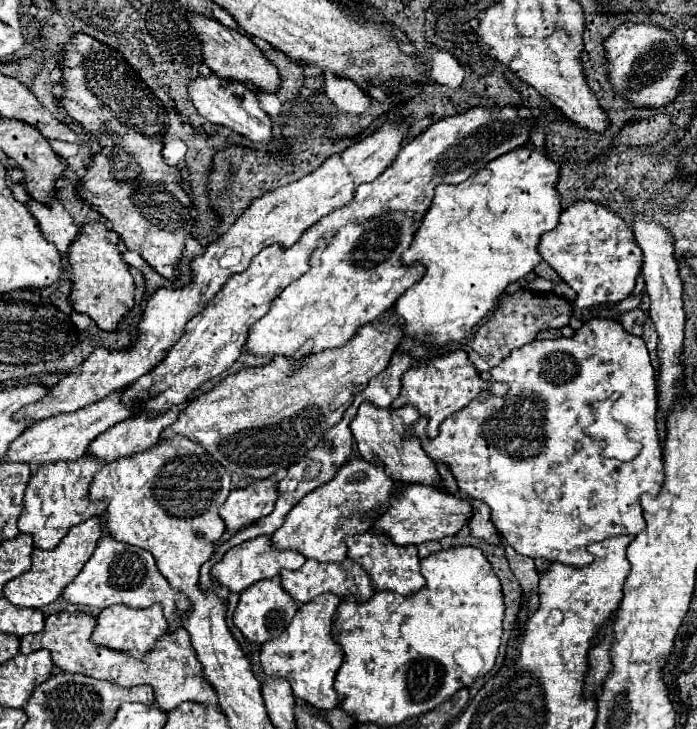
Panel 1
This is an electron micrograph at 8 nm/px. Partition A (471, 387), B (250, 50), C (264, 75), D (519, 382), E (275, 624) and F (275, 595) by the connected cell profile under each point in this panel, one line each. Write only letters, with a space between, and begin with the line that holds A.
A
B C
D
E F

